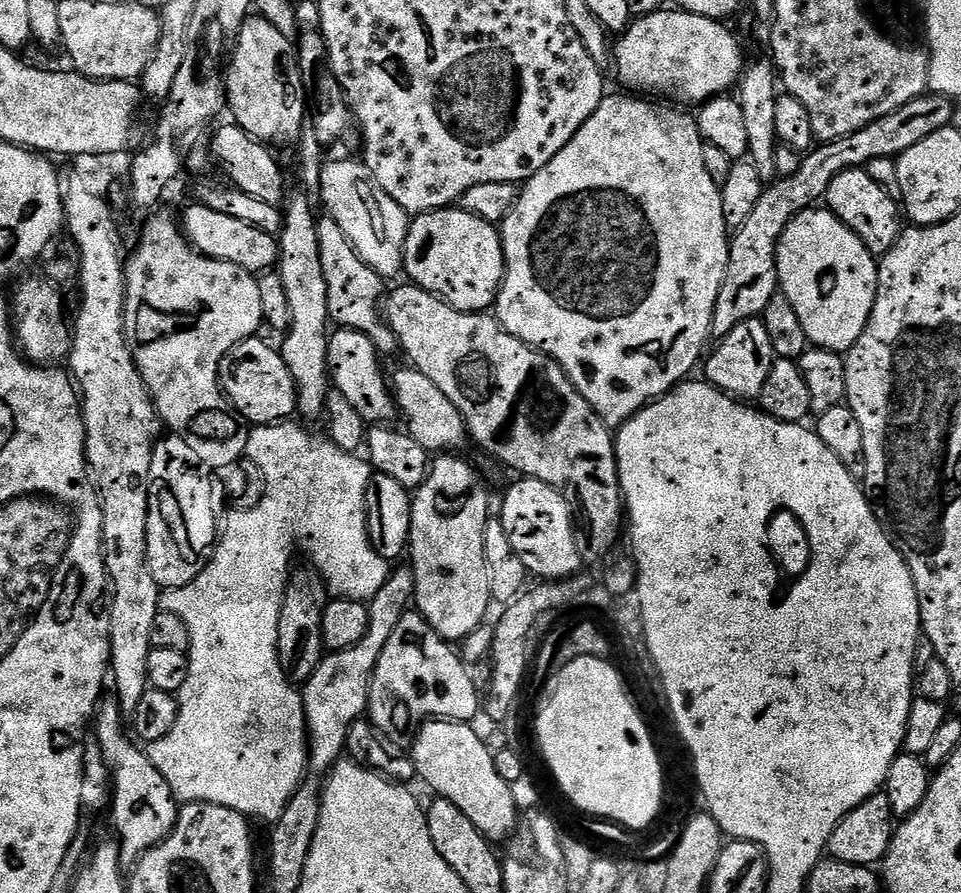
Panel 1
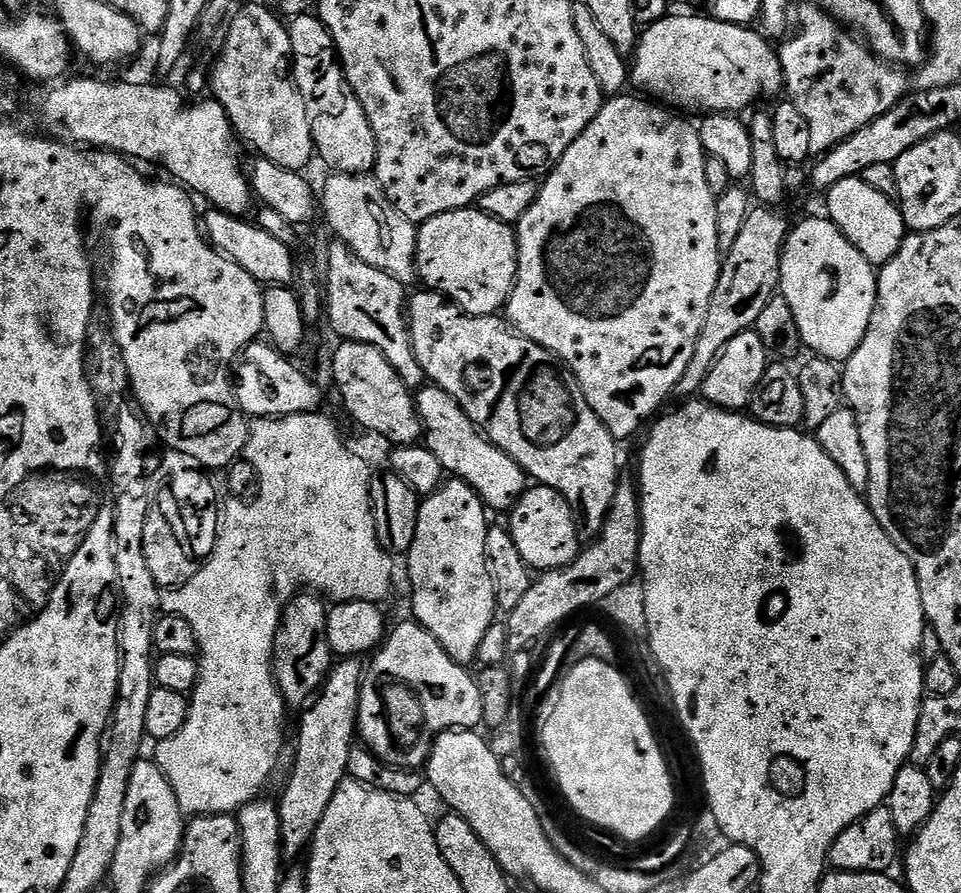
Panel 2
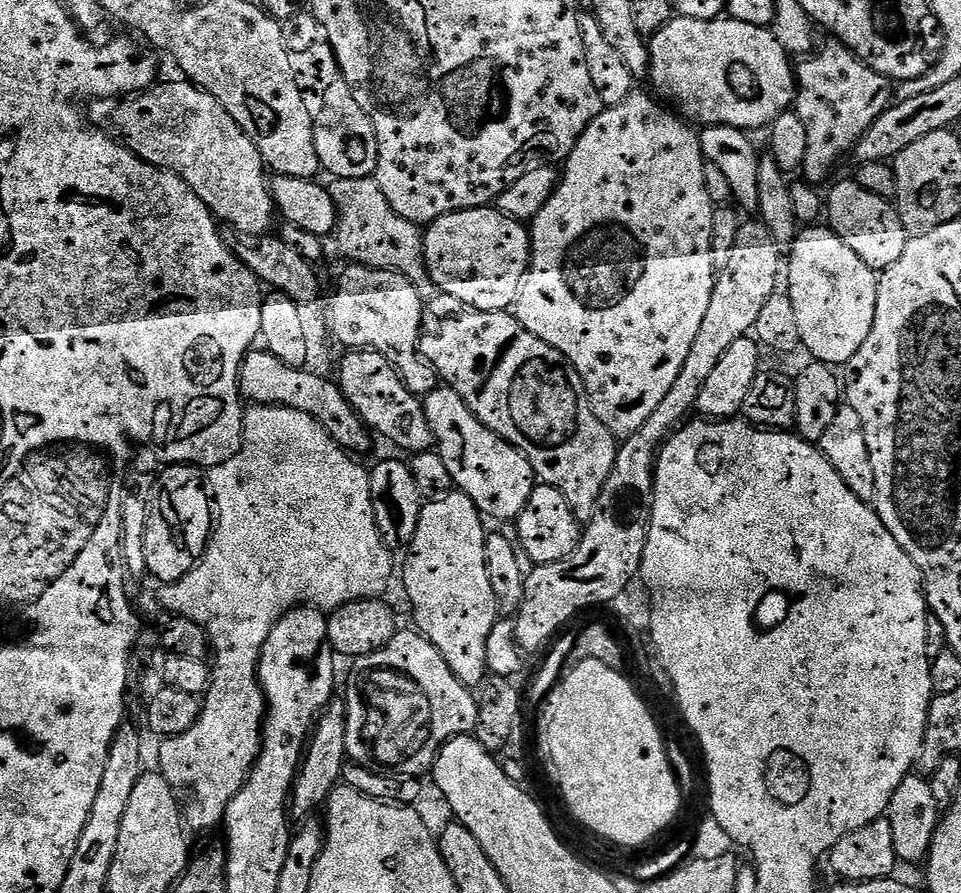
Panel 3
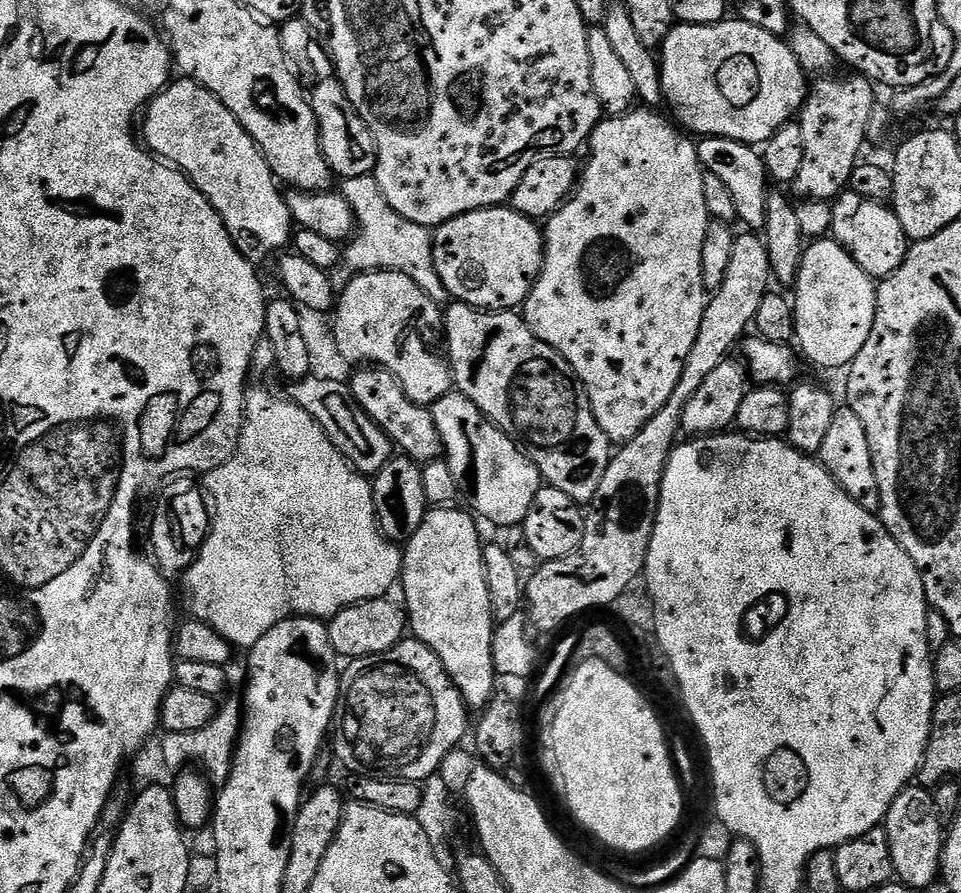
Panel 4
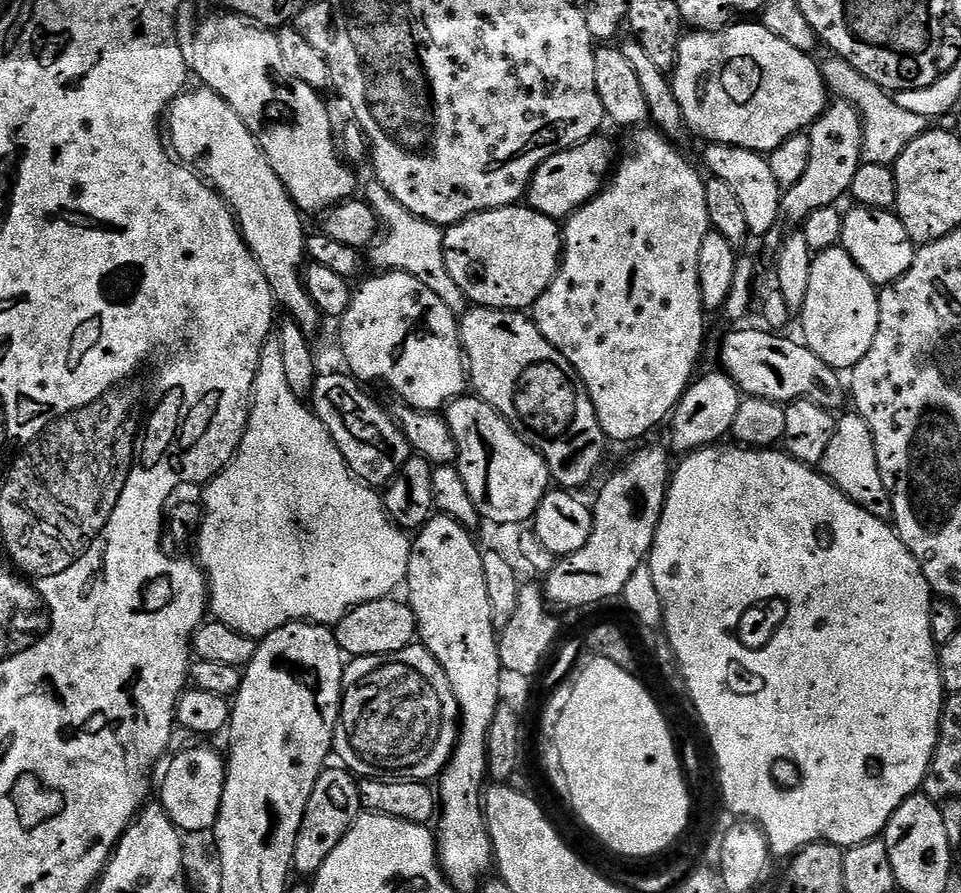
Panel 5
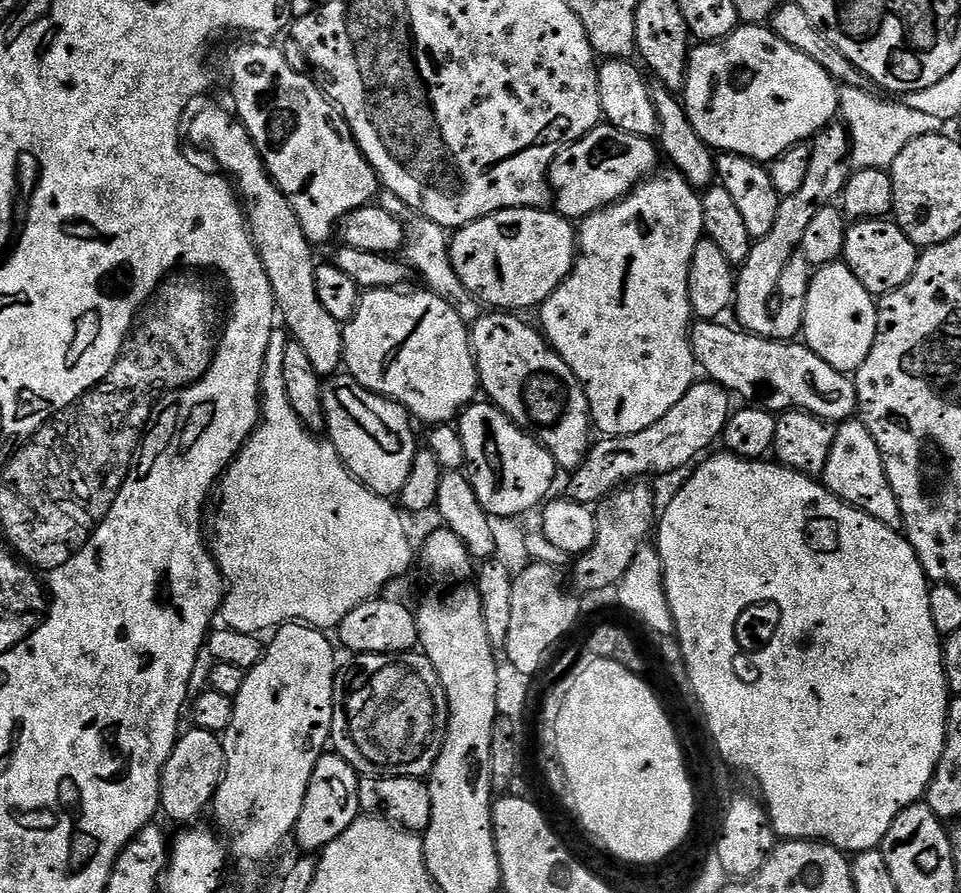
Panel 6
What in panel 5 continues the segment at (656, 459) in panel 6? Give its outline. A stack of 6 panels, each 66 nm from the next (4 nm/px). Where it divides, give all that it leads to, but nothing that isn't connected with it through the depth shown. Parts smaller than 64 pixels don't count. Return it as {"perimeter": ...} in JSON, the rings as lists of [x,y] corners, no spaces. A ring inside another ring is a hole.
{"perimeter":[[[723,370],[712,372],[701,380],[700,377],[693,379],[670,417],[673,446],[680,454],[687,454],[698,448],[706,448],[709,444],[721,443],[732,431],[741,399],[739,386]]]}

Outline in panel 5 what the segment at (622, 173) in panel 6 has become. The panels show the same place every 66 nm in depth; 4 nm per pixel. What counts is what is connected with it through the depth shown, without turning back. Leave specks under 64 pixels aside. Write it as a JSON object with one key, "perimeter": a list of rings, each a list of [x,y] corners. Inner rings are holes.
{"perimeter":[[[597,134],[580,144],[575,144],[573,148],[567,148],[546,158],[546,162],[538,166],[538,170],[532,176],[532,183],[528,185],[527,207],[546,214],[557,222],[567,220],[577,208],[590,203],[602,191],[602,185],[617,159],[615,156],[615,146],[604,137],[604,134]]]}

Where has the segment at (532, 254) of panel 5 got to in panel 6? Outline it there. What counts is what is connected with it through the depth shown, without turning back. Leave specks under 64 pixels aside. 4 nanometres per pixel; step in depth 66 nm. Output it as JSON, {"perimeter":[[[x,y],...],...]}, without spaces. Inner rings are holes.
{"perimeter":[[[507,208],[455,229],[450,251],[462,286],[475,292],[485,305],[496,310],[535,309],[572,273],[578,232],[573,221],[555,210]]]}

